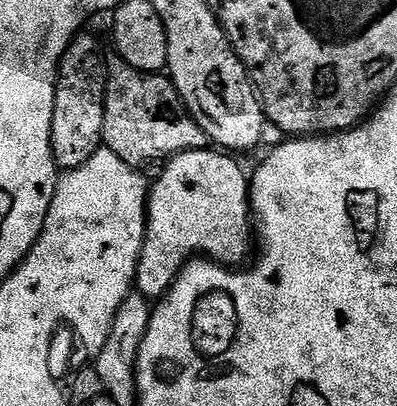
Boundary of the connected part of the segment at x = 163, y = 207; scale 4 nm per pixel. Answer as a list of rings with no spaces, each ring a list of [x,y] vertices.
[[[209,148],[174,154],[163,163],[164,171],[148,191],[148,227],[134,283],[142,297],[163,298],[184,265],[197,256],[229,268],[249,261],[254,250],[250,178],[232,158],[231,153]]]

